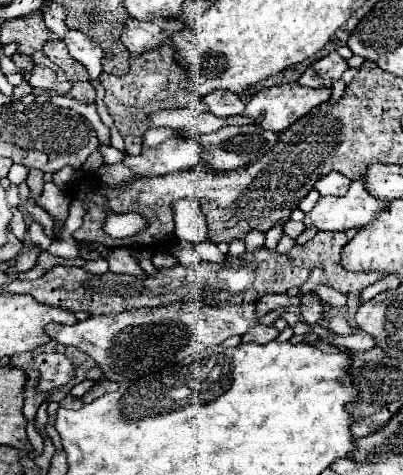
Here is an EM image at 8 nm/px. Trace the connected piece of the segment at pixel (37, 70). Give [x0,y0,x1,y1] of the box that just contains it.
[28,65,72,93]

